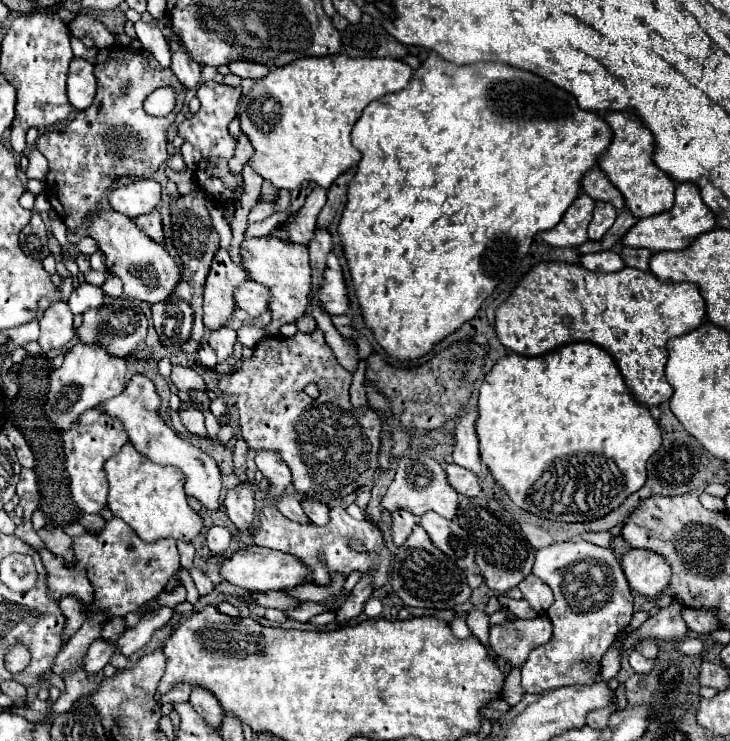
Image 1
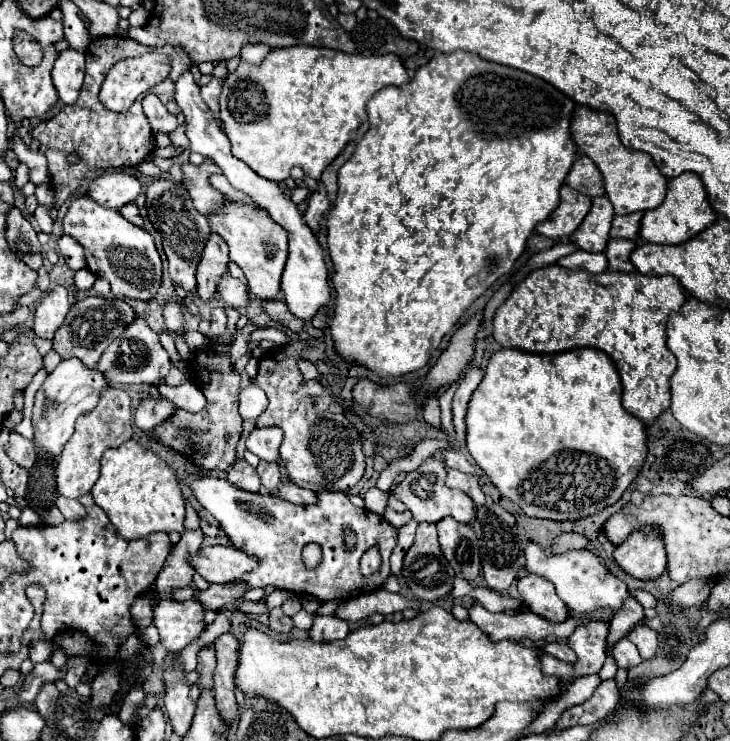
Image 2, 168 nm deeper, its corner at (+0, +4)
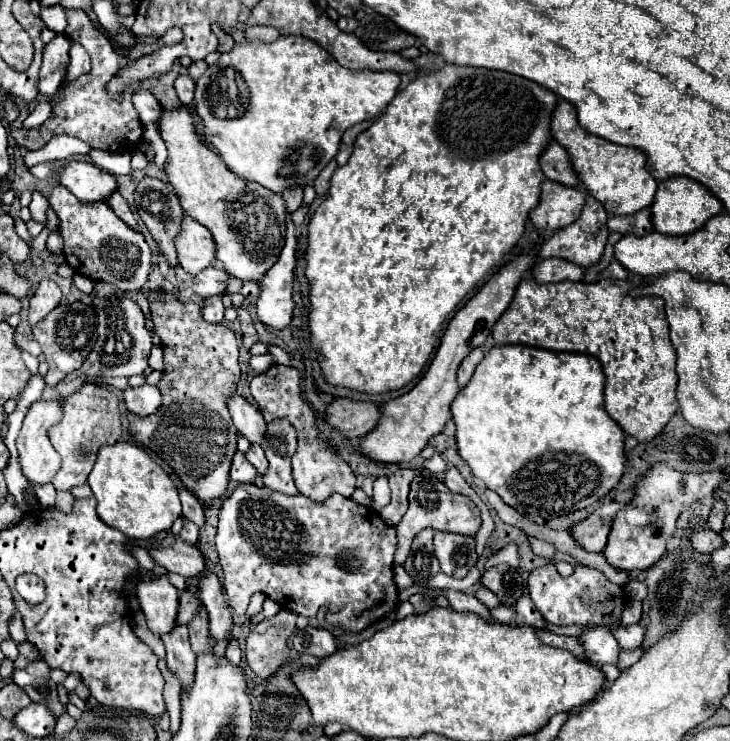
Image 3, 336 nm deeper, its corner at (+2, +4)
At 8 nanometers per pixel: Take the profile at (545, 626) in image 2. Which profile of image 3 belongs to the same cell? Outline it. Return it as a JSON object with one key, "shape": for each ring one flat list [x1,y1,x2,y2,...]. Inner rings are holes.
{"shape":[[446,590,446,598,450,602,450,606,456,612,474,612,476,616,480,616,484,622,494,622,490,610,472,594,466,592,458,592,458,590]]}

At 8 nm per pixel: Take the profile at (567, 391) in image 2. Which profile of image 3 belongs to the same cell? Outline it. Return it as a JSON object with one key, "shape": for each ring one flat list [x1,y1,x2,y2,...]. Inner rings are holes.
{"shape":[[494,346,490,352,484,356,484,360,478,364,470,386,460,390,452,404,452,416,456,424,456,446,462,456,462,460,468,462,472,468,472,474,486,484,486,488,498,492,498,496,512,508,516,508,522,514,528,516,540,516,540,518,560,518,566,514,572,514,576,510,588,508,602,500,612,488,618,486,620,478,624,476,624,466,626,466,626,452,624,452,624,430,608,416,604,410,604,384,606,376,602,370,602,364,598,358,588,356,588,354,574,354,574,352,552,352,552,350,540,350,534,346]]}

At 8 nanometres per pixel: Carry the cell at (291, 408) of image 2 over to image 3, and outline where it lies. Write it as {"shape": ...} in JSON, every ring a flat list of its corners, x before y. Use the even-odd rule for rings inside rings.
{"shape":[[274,364,266,372,254,376,254,380,250,382,250,392,256,400,262,416,268,422,288,420,296,428,298,448,296,448,296,454,292,456,292,476,294,476,294,482,296,482,296,488,300,490,300,494,304,494,312,500,318,500,318,502,326,500,326,496,330,496,334,492,350,498,350,494,356,488,356,476,354,476,350,464,342,460,338,450,326,438,322,438,318,420,314,416,314,408,304,400,300,372,294,368]]}

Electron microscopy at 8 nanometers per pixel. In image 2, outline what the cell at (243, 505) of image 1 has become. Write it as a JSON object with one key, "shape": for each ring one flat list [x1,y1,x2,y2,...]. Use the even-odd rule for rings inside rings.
{"shape":[[242,458,236,460,230,470,228,470,228,482,232,482,238,488,244,488,248,492,258,492,260,490,260,478,258,472]]}

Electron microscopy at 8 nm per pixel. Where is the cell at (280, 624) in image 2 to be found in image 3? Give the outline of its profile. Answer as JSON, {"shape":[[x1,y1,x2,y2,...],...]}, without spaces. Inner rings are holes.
{"shape":[[280,610,272,618,260,620,250,636,246,638,246,660,248,666,260,676,268,678,280,664,295,663,303,668,315,668,320,659,305,655,305,659,294,659,288,654,286,640,296,628,296,616,290,610]]}

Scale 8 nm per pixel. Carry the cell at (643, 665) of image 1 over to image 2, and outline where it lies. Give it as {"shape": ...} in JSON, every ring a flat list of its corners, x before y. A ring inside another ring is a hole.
{"shape":[[620,638,616,644,610,646,610,656,616,660,620,668,632,668,642,662,636,646,628,638]]}

